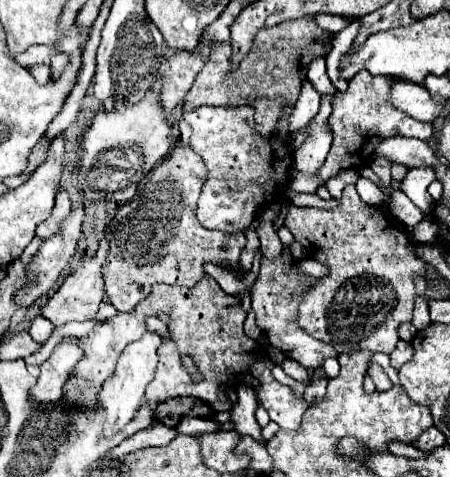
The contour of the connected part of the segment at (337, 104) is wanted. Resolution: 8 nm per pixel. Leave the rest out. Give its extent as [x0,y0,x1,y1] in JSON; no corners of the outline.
[289,72,433,193]

